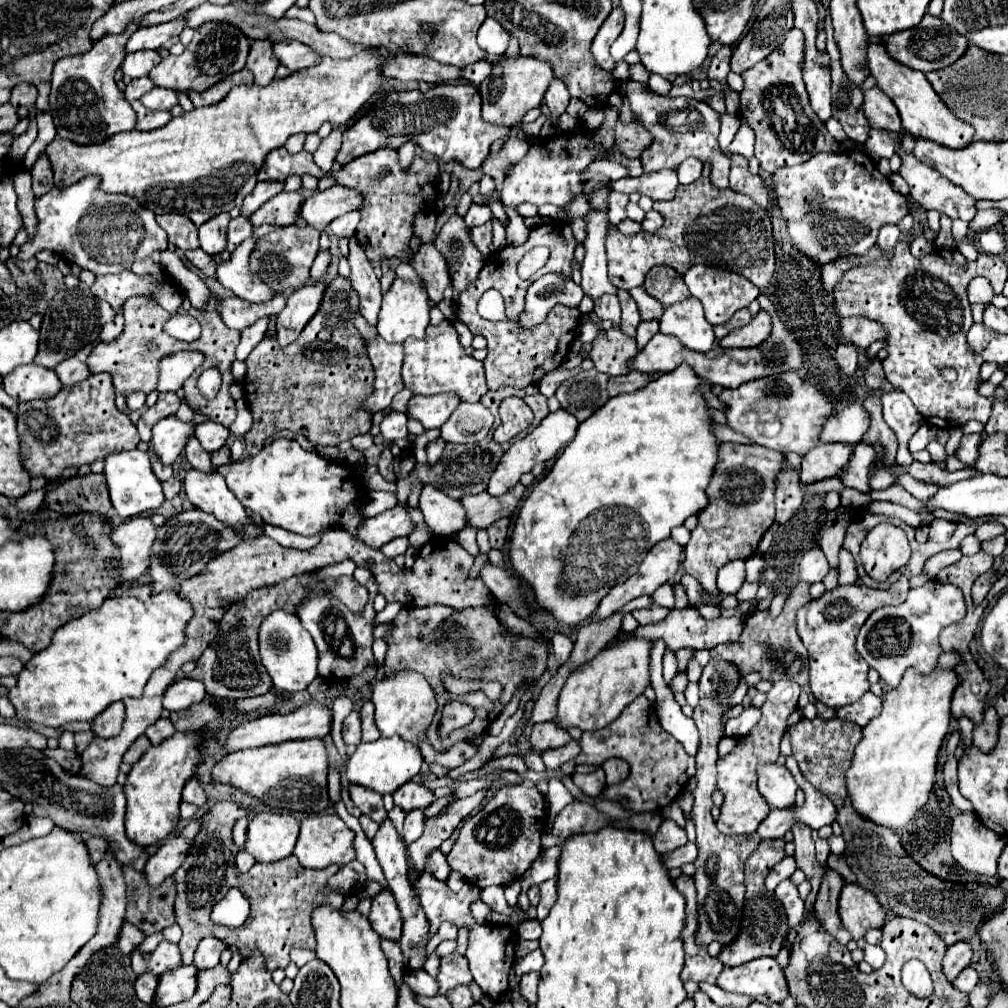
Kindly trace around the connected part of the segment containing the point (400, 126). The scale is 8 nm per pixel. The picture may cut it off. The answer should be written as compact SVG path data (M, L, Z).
M462 83L434 85L424 95L420 91L390 91L362 119L344 131L344 145L340 147L336 161L340 165L346 165L348 161L376 149L398 149L404 141L414 141L424 151L440 157L442 161L454 159L468 169L480 167L488 157L490 145L510 133L510 129L484 123L480 117L480 103L480 91L474 85Z

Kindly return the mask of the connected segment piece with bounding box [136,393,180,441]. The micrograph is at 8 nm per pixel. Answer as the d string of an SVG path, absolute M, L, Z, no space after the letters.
M160 393L156 405L152 405L150 409L146 409L142 413L142 417L138 419L138 423L136 423L140 439L142 441L150 441L150 429L152 429L152 425L156 421L168 417L168 415L174 415L178 411L178 407L180 407L180 397L176 393Z

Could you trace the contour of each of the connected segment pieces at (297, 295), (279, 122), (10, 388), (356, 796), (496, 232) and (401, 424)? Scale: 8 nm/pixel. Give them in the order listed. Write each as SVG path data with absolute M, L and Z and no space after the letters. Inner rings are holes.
M324 281L304 285L296 289L290 297L286 307L276 315L276 333L278 333L278 345L286 347L292 343L300 331L304 329L306 321L316 313L320 305L320 297L324 293Z
M370 47L350 59L320 57L318 65L296 71L284 79L272 79L272 83L266 87L232 87L232 91L222 101L174 117L160 129L132 129L118 133L116 137L108 137L108 141L96 145L76 145L74 141L56 137L46 147L46 157L50 159L50 167L54 171L54 187L62 189L80 181L82 177L98 175L100 189L106 193L126 193L136 197L140 203L150 201L150 209L156 215L180 213L192 219L196 225L202 225L210 217L242 205L244 197L254 189L256 175L268 153L284 147L290 135L316 133L326 121L334 127L344 127L364 107L364 103L370 101L370 97L380 87L384 87L386 77L382 73L382 65L386 59L394 59L398 55L412 55L412 51L402 47Z
M20 365L4 377L4 389L10 397L20 403L34 399L50 399L60 391L62 383L52 369L44 369L38 365Z
M350 785L350 797L354 805L368 815L372 821L382 823L386 819L386 809L382 805L382 797L378 793L372 793L370 789L360 789L360 785Z
M492 219L492 227L493 227L493 245L496 250L503 249L506 247L507 239L506 239L506 230L502 227L502 223L498 219Z
M398 411L388 413L386 419L380 423L380 431L382 431L384 439L386 439L386 441L406 439L406 437L408 437L406 421L408 421L408 417L404 417L404 413L398 413Z

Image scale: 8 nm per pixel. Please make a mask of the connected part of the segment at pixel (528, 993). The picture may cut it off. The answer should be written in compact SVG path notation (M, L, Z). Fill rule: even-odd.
M534 971L522 975L522 979L520 979L520 993L526 997L528 1003L536 1003L538 1001L538 993L536 993L538 979L540 979L540 973L534 973Z

